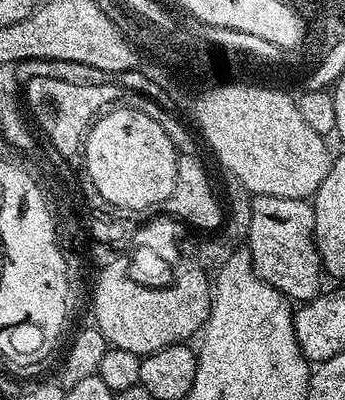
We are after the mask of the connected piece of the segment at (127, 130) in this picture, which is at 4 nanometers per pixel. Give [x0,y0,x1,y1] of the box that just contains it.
[84,108,179,212]

